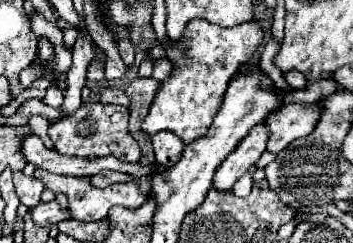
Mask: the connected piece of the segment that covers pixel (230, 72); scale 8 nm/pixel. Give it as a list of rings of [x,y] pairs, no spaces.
[[[191,21],[181,42],[173,42],[171,49],[167,49],[167,59],[175,65],[175,71],[167,81],[161,83],[159,95],[155,97],[149,115],[141,125],[143,131],[147,135],[155,135],[157,131],[171,131],[181,137],[185,145],[207,135],[227,83],[243,67],[243,63],[251,59],[261,43],[263,31],[255,21],[233,28],[211,25],[207,21]]]

